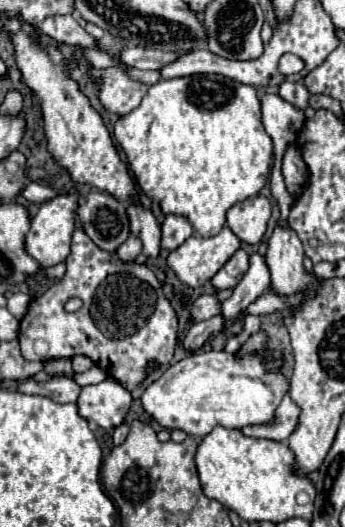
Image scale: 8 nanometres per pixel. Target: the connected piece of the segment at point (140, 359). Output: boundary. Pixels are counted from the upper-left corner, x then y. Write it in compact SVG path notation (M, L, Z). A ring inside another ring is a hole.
M81 229L73 233L71 253L65 263L67 273L59 285L51 285L41 297L31 301L29 311L21 321L19 343L23 357L29 361L47 361L85 355L109 377L133 391L145 381L149 361L167 365L173 359L177 333L175 309L147 265L131 265L113 259ZM71 297L83 299L83 307L77 313L67 313L63 309L65 301Z

